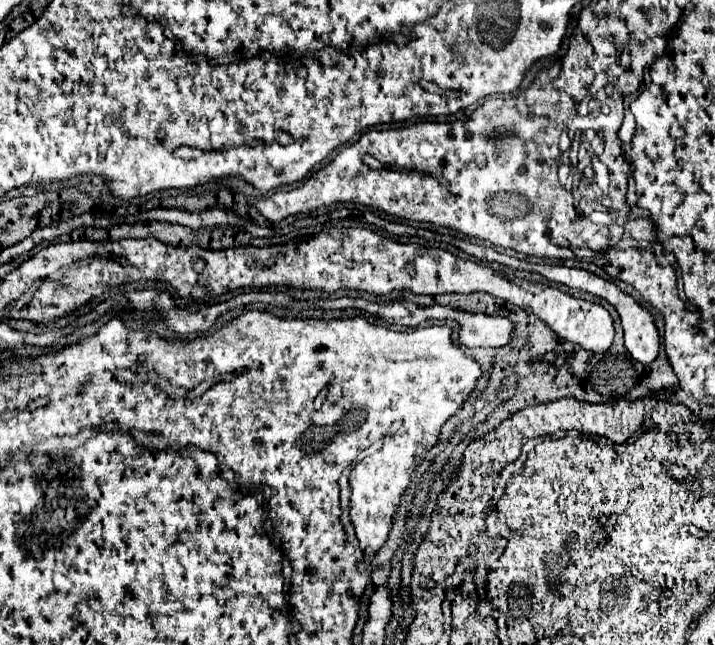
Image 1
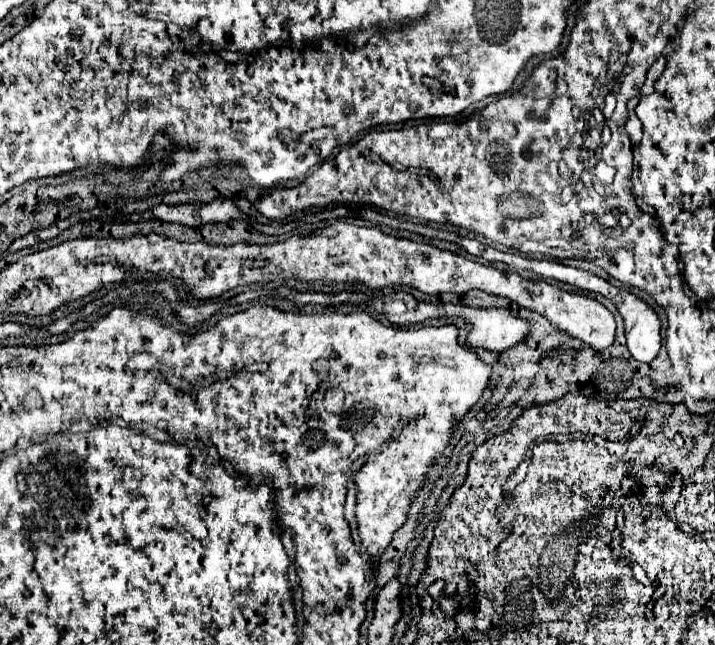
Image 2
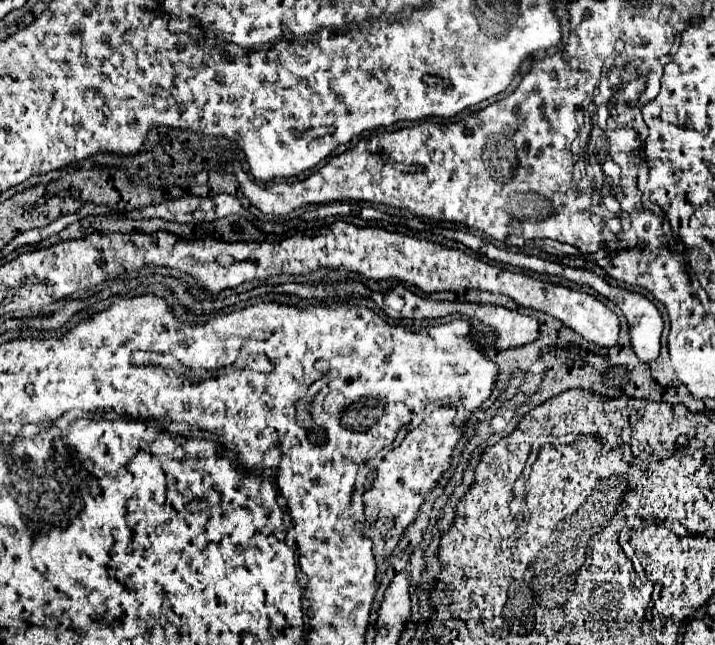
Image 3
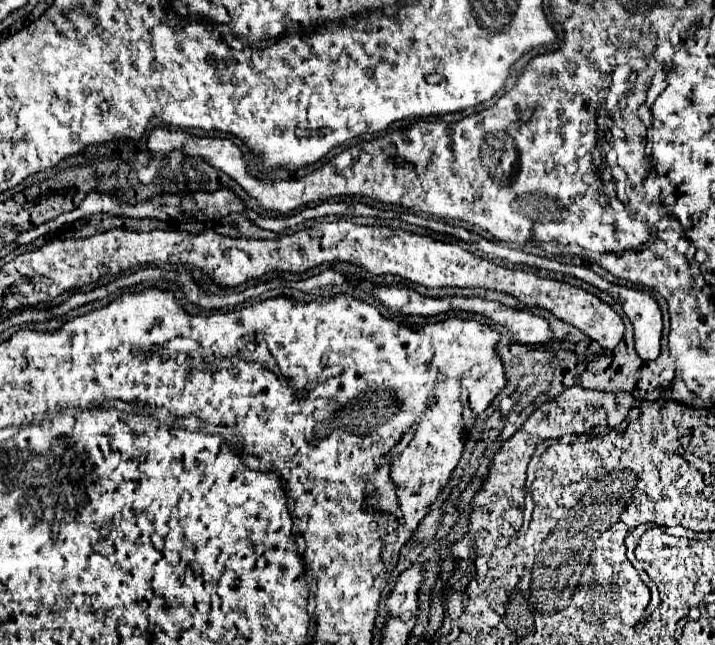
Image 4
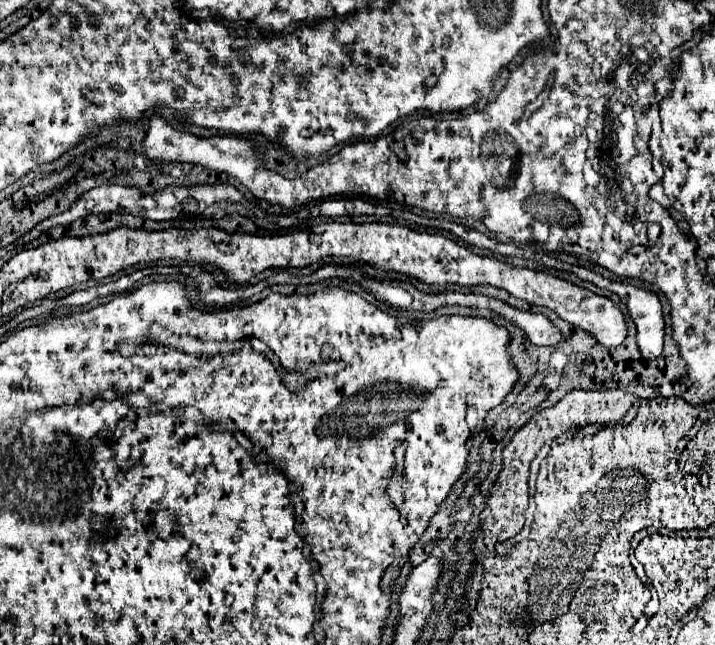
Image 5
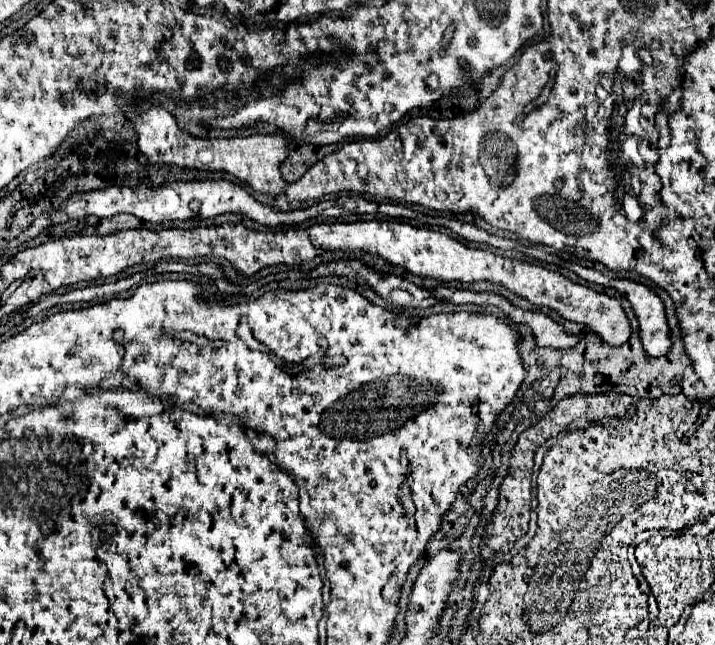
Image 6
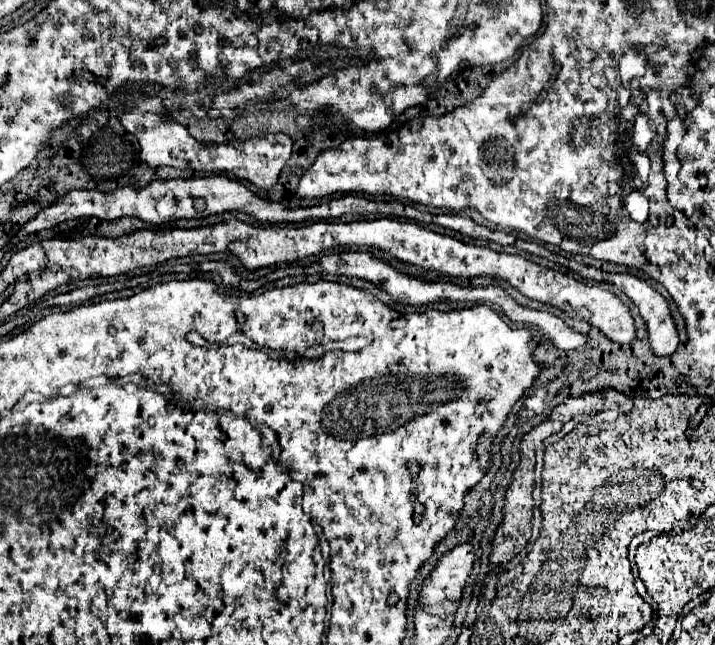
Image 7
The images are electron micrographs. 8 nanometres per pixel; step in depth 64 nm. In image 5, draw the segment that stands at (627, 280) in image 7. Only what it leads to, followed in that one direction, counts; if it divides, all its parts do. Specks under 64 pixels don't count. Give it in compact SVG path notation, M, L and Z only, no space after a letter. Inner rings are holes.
M576 266L574 268L576 276L586 280L586 282L592 282L600 288L606 288L614 294L618 294L618 298L626 304L628 312L630 312L630 318L634 320L636 328L638 328L638 334L636 334L636 342L638 342L638 348L642 352L642 358L644 360L652 360L652 358L658 358L662 354L662 346L664 346L664 318L662 318L662 306L660 306L660 300L656 294L648 292L648 290L642 290L642 288L636 288L632 284L626 284L626 282L612 282L612 280L606 280L602 278L600 274L588 270L588 268L580 268Z

